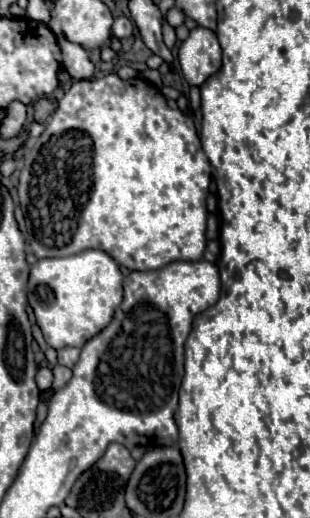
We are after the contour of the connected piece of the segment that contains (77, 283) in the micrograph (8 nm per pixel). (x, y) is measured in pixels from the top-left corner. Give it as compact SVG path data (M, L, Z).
M84 250L66 258L44 258L30 270L28 304L34 310L36 324L40 326L44 340L54 350L66 346L82 348L92 336L110 324L120 302L122 272L102 250Z

